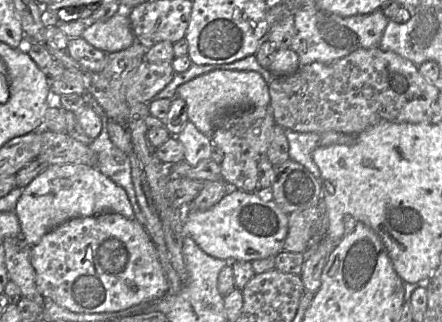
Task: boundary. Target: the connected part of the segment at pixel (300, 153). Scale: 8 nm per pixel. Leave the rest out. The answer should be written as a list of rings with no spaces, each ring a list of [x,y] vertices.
[[[286,130],[289,144],[289,159],[301,164],[309,170],[316,179],[321,180],[321,173],[314,163],[313,151],[320,146],[320,134],[314,132],[298,133]]]

